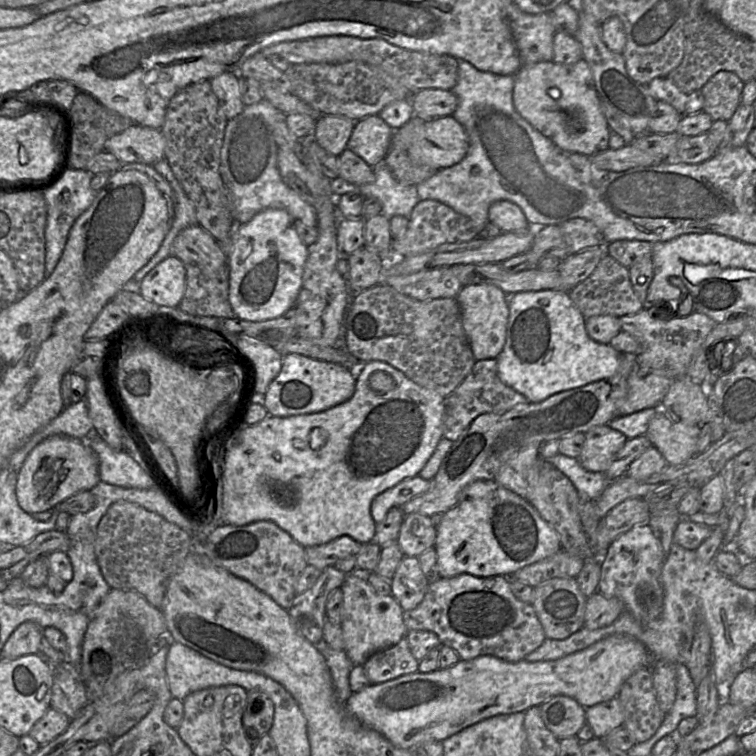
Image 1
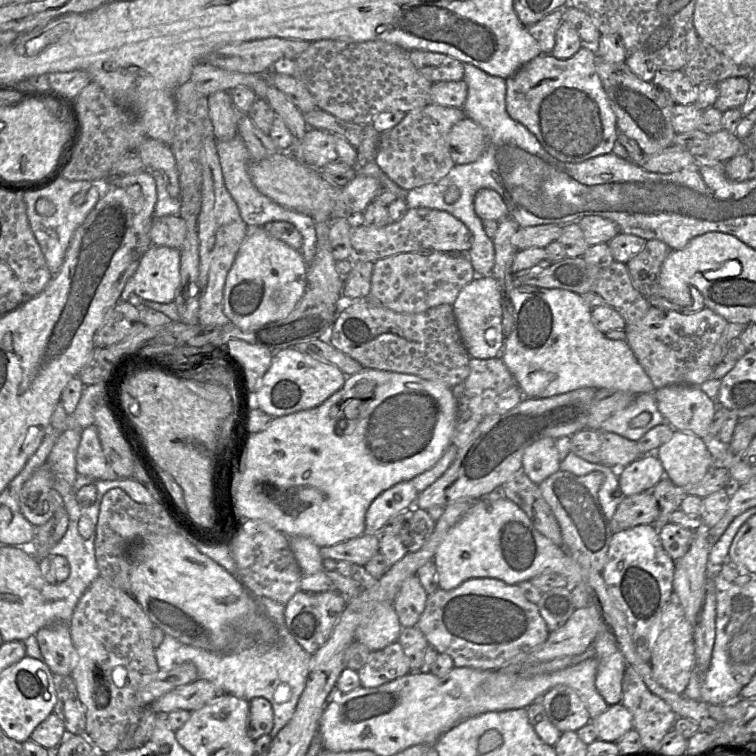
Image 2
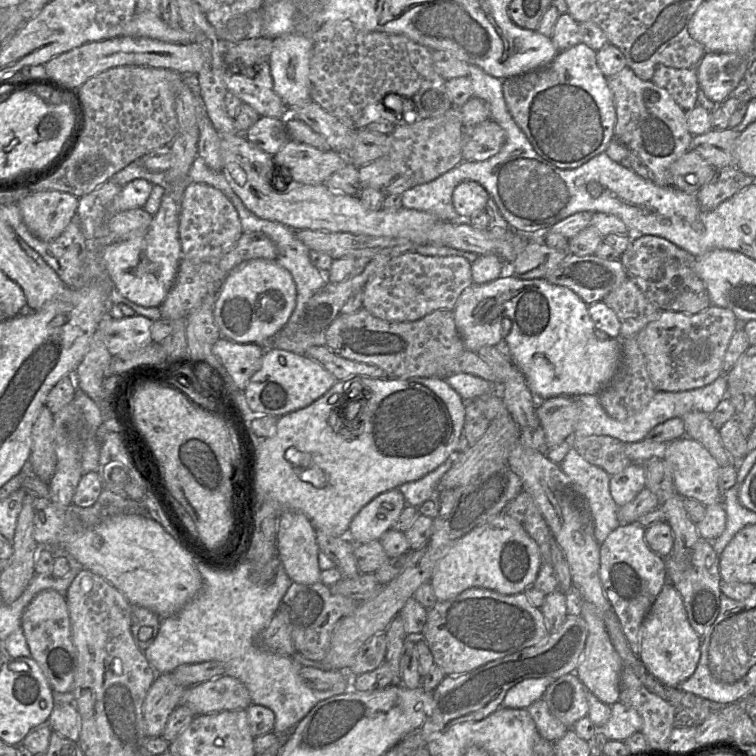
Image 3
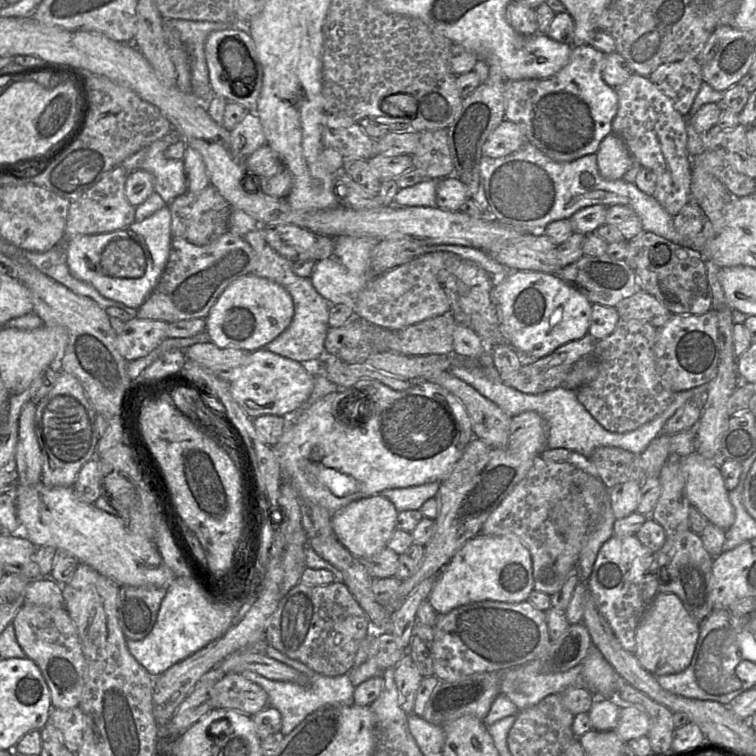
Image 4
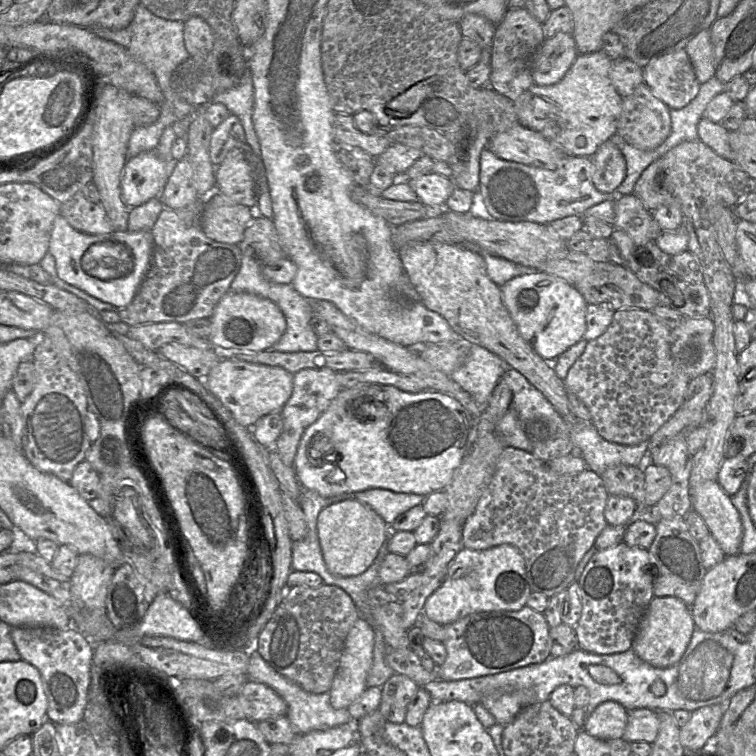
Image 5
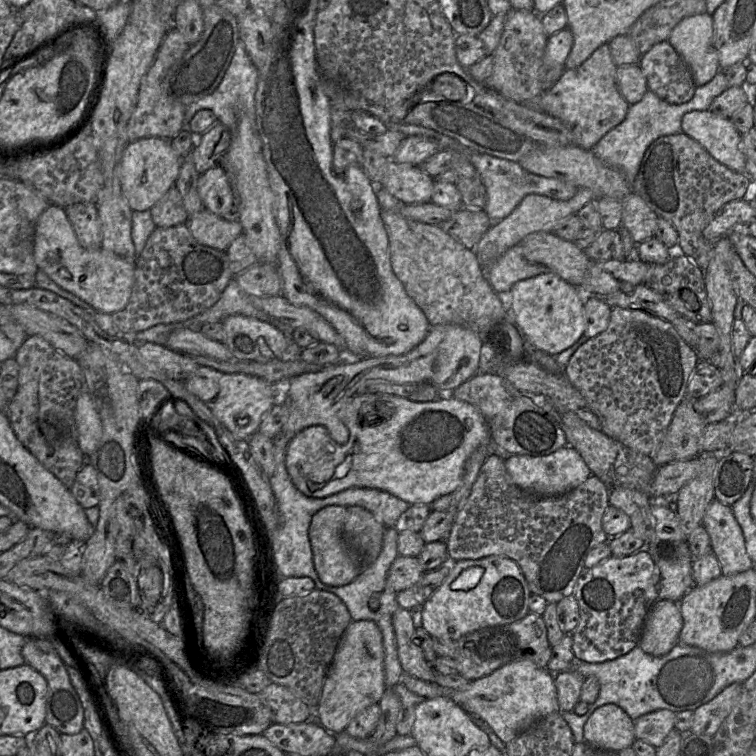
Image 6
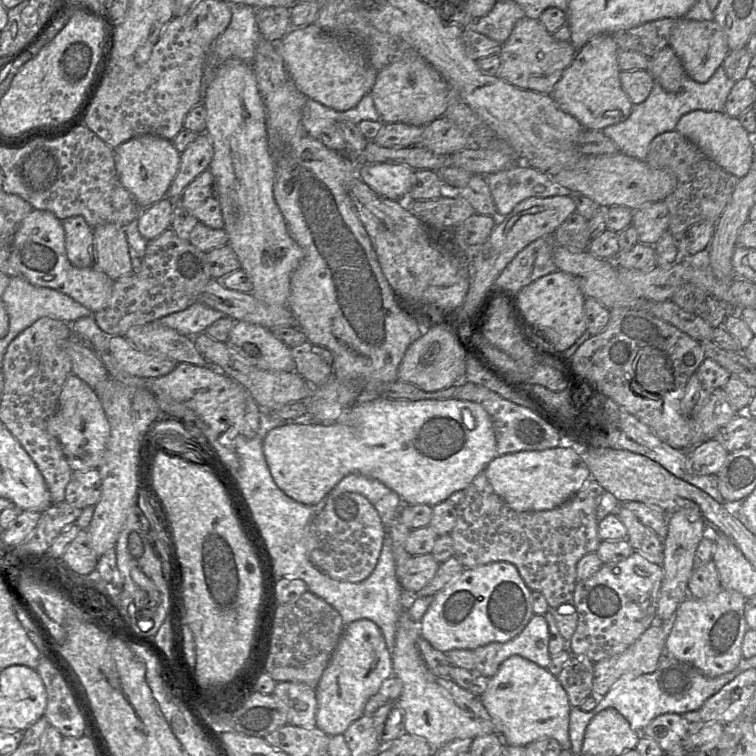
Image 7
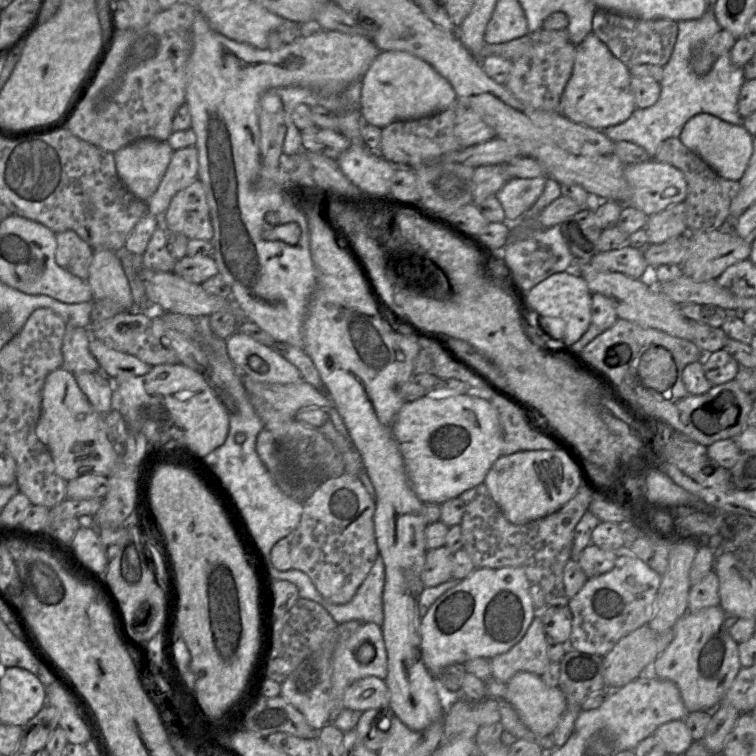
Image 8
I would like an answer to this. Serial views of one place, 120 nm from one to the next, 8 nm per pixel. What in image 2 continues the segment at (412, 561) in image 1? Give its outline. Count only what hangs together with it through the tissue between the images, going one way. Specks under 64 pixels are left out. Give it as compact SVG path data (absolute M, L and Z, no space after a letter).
M417 574L403 582L393 602L402 628L416 626L425 609L427 595Z

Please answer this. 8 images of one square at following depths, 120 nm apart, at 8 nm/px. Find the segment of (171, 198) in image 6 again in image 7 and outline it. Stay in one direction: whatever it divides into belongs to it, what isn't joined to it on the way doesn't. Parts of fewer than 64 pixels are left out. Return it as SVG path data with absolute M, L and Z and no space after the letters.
M165 197L141 210L141 214L138 217L138 230L148 242L156 239L170 228L173 219L171 199Z

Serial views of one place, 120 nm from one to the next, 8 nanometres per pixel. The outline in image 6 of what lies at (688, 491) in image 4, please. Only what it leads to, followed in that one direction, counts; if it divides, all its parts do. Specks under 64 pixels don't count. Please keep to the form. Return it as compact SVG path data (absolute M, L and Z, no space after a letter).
M714 499L704 514L702 525L710 537L711 550L719 561L722 575L734 575L753 567L731 506Z

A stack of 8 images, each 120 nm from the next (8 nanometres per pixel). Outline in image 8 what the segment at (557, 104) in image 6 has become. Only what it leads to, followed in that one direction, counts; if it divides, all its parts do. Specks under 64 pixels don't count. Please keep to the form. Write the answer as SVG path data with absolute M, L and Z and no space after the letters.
M591 32L576 45L573 71L561 96L559 111L575 123L603 131L626 121L634 112L636 105L630 82L626 65Z

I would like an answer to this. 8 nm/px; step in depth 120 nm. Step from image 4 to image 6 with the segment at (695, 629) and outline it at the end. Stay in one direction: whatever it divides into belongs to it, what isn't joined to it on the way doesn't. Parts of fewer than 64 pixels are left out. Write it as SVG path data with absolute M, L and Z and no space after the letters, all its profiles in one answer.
M658 599L647 615L639 646L649 655L664 656L679 643L682 626L679 602Z

